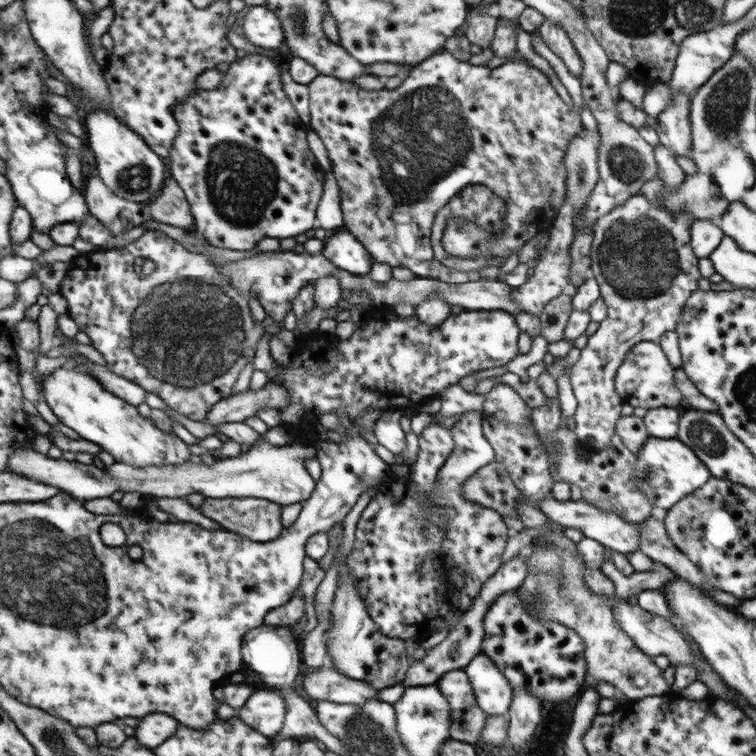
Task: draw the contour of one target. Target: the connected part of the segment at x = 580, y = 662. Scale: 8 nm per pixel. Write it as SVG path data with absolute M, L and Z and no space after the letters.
M514 590L503 592L490 604L483 618L485 636L481 643L481 652L487 657L491 657L495 664L506 674L511 681L514 691L524 689L540 698L540 702L550 700L560 702L568 700L576 692L580 692L584 684L584 674L588 669L585 650L587 646L575 629L568 628L567 625L560 624L554 620L539 620L532 610L528 608L520 596L516 596Z

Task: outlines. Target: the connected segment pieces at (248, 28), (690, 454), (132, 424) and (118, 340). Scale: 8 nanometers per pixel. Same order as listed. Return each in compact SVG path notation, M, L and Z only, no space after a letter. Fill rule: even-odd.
M264 5L250 6L243 20L244 35L252 44L269 49L284 44L286 34L282 21L273 9Z
M650 437L640 452L636 454L636 489L644 491L650 499L652 508L664 508L669 511L676 503L682 502L710 480L711 471L699 459L698 454L679 438L662 439Z
M64 364L63 367L58 368L47 376L42 381L44 387L45 398L51 407L51 410L58 416L59 420L73 428L82 436L82 438L92 441L102 447L104 450L110 452L117 462L123 462L140 467L150 467L152 465L182 465L190 461L190 452L188 444L177 436L174 432L164 432L162 428L158 428L151 418L145 418L138 412L136 405L119 397L111 389L106 386L89 372L75 368L72 364Z
M158 230L148 231L145 236L142 236L137 242L130 244L128 247L112 250L95 249L80 256L72 262L72 268L62 285L61 294L70 304L68 314L76 320L81 330L84 330L91 337L93 346L106 358L108 368L118 373L119 376L146 388L149 392L159 394L169 406L179 413L203 423L206 423L208 415L211 414L212 409L216 408L220 401L232 397L232 387L238 381L242 370L247 364L253 362L254 352L258 348L258 340L265 333L262 321L256 321L252 316L248 298L242 296L232 284L231 278L221 273L219 267L210 260L209 256L186 250L178 240L174 240L172 236ZM138 258L153 261L156 264L155 271L148 274L148 276L138 274L138 266L136 266Z

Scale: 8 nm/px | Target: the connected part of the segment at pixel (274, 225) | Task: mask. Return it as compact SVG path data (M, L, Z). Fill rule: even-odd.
M246 54L229 66L220 88L199 89L176 108L181 130L169 157L170 170L191 202L199 234L214 247L250 251L264 238L294 238L312 229L325 170L308 150L308 126L283 91L280 66L258 54Z

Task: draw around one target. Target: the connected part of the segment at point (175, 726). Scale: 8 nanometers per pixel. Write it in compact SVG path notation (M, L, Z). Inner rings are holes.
M152 713L141 720L135 738L150 749L158 749L176 735L182 724L170 714Z

